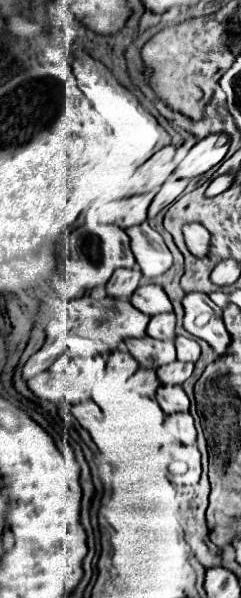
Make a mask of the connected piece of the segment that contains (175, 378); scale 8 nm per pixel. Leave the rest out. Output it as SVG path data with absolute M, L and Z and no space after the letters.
M174 360L172 364L168 366L160 366L156 370L158 374L158 380L162 384L184 384L184 380L190 378L194 370L194 364L192 362L180 362L180 360Z

